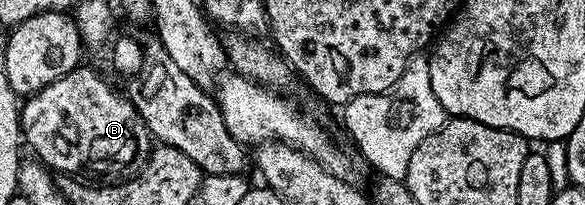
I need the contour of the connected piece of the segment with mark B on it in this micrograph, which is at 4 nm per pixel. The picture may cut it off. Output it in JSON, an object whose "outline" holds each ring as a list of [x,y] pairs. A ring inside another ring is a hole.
{"outline":[[[76,67],[61,79],[41,87],[41,91],[31,94],[22,102],[19,123],[21,137],[32,149],[34,156],[42,164],[63,175],[84,175],[83,173],[119,173],[122,169],[139,171],[146,166],[153,152],[153,138],[145,127],[141,115],[127,100],[126,96],[111,90],[111,85],[103,77],[98,77],[91,69]]]}

